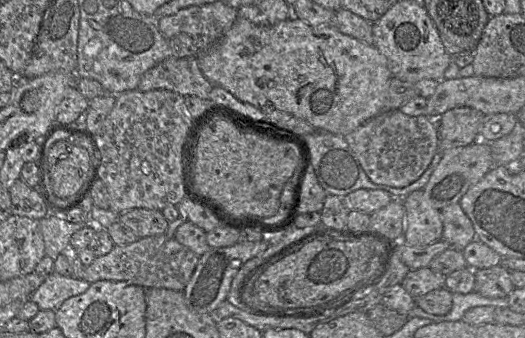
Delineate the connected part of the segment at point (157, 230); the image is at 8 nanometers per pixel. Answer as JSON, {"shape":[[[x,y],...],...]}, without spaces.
{"shape":[[[134,208],[120,214],[119,222],[139,238],[165,234],[169,222],[160,210]]]}

